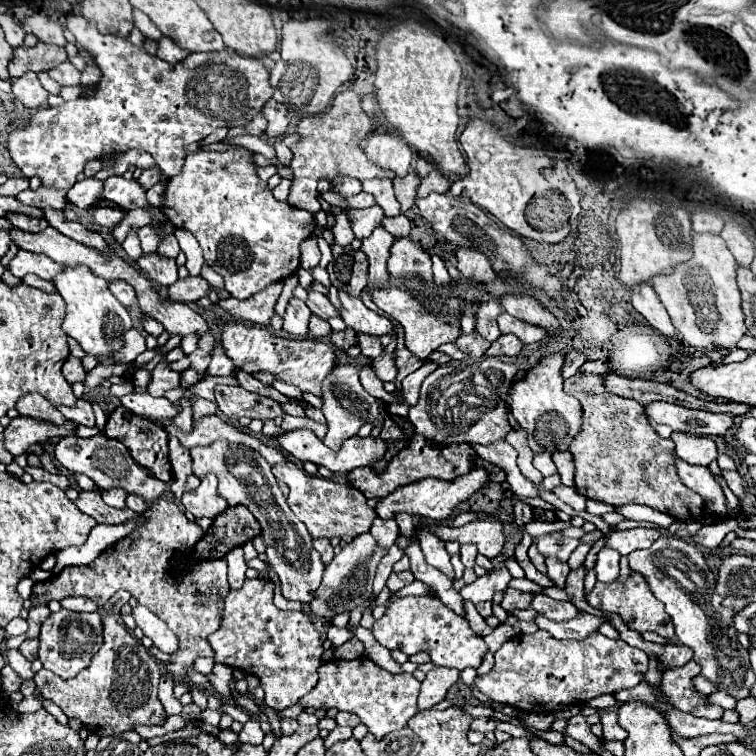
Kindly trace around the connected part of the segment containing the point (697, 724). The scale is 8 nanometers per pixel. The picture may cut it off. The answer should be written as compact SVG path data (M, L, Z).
M661 703L663 709L667 709L667 721L671 725L671 729L675 729L681 737L697 737L697 735L709 735L709 733L733 733L739 741L745 741L747 731L741 723L725 723L721 719L701 719L689 713L681 713L675 711L671 707L667 707L665 703Z

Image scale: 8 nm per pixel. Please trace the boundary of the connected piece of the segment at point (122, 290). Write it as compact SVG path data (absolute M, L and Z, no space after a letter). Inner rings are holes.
M113 281L113 283L109 283L109 289L111 289L111 293L125 305L125 307L129 307L129 305L133 305L135 301L137 301L137 295L135 295L135 289L127 283L127 281Z

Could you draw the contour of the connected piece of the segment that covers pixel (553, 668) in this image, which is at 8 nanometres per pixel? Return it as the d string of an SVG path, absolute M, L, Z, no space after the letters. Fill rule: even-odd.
M547 631L515 635L495 651L495 665L489 673L477 675L475 689L493 701L513 705L519 711L559 711L563 705L583 705L603 693L617 693L639 685L647 673L645 651L627 645L623 639L609 639L601 633L573 641L555 639Z

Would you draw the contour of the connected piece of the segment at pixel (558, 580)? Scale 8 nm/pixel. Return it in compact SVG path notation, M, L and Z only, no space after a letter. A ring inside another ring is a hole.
M553 557L547 559L547 575L549 575L549 579L555 583L555 587L565 589L565 579L567 579L569 571L571 571L571 569L567 567L567 563L553 561Z

